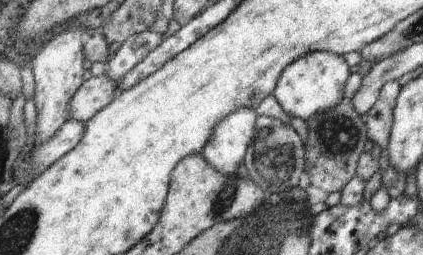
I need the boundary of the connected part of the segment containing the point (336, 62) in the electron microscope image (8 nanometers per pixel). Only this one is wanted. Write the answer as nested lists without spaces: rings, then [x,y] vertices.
[[[331,52],[308,53],[291,62],[291,65],[283,70],[272,94],[285,113],[295,119],[307,121],[345,99],[343,93],[345,81],[350,75],[349,68],[343,56]]]

